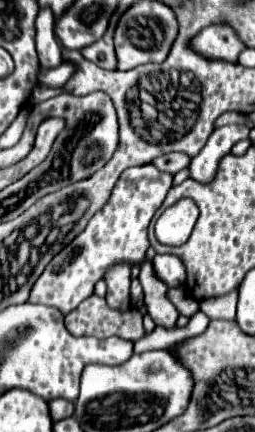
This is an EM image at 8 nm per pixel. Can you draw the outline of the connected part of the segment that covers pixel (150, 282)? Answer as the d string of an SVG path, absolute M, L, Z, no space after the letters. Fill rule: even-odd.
M142 262L142 270L138 278L144 288L144 302L148 306L148 314L154 320L154 324L162 328L174 328L180 314L172 306L172 302L166 298L168 288L154 276L150 262Z

